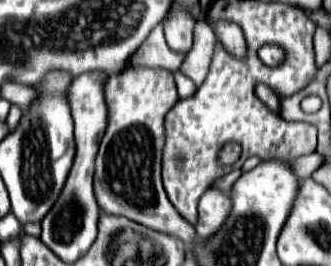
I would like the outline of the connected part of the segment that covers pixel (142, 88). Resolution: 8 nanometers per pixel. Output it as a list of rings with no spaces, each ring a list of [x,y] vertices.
[[[125,68],[105,80],[107,128],[95,158],[95,198],[101,212],[125,216],[133,222],[177,236],[185,242],[195,240],[195,228],[175,210],[161,184],[163,118],[177,104],[175,78],[163,68]]]

